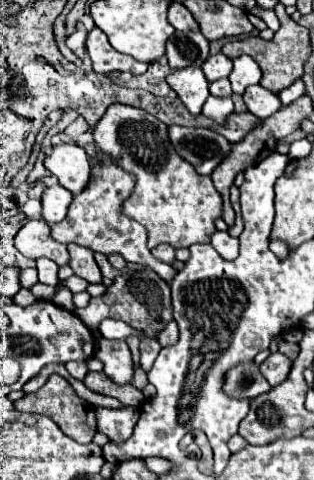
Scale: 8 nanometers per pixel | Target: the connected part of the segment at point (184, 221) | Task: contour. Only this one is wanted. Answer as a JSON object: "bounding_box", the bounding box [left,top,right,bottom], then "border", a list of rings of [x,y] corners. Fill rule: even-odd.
{"bounding_box":[93,103,221,249],"border":[[[115,103],[111,105],[105,115],[99,119],[99,123],[93,127],[93,141],[95,145],[109,155],[111,159],[115,159],[125,171],[133,173],[137,177],[137,185],[135,191],[131,193],[131,197],[123,203],[123,213],[129,215],[131,219],[139,221],[141,225],[145,225],[147,233],[149,233],[149,249],[153,249],[159,243],[169,243],[171,247],[191,247],[193,243],[209,243],[211,235],[215,233],[215,225],[213,221],[217,217],[221,217],[221,195],[215,191],[213,183],[209,177],[205,175],[197,175],[195,169],[181,159],[171,141],[167,139],[167,125],[161,123],[157,117],[129,107],[129,105],[121,105]]]}

